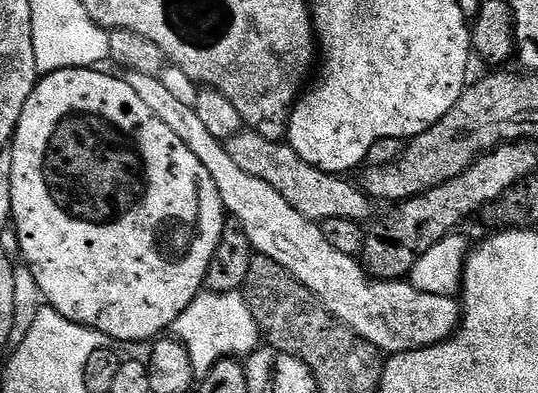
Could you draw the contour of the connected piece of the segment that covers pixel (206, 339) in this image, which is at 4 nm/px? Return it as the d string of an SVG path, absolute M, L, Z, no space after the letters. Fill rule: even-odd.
M208 291L197 295L196 300L177 317L174 335L186 345L190 365L194 365L194 373L198 377L208 375L218 361L251 355L262 343L260 326L254 321L254 313L250 313L250 305L246 305L240 291Z

